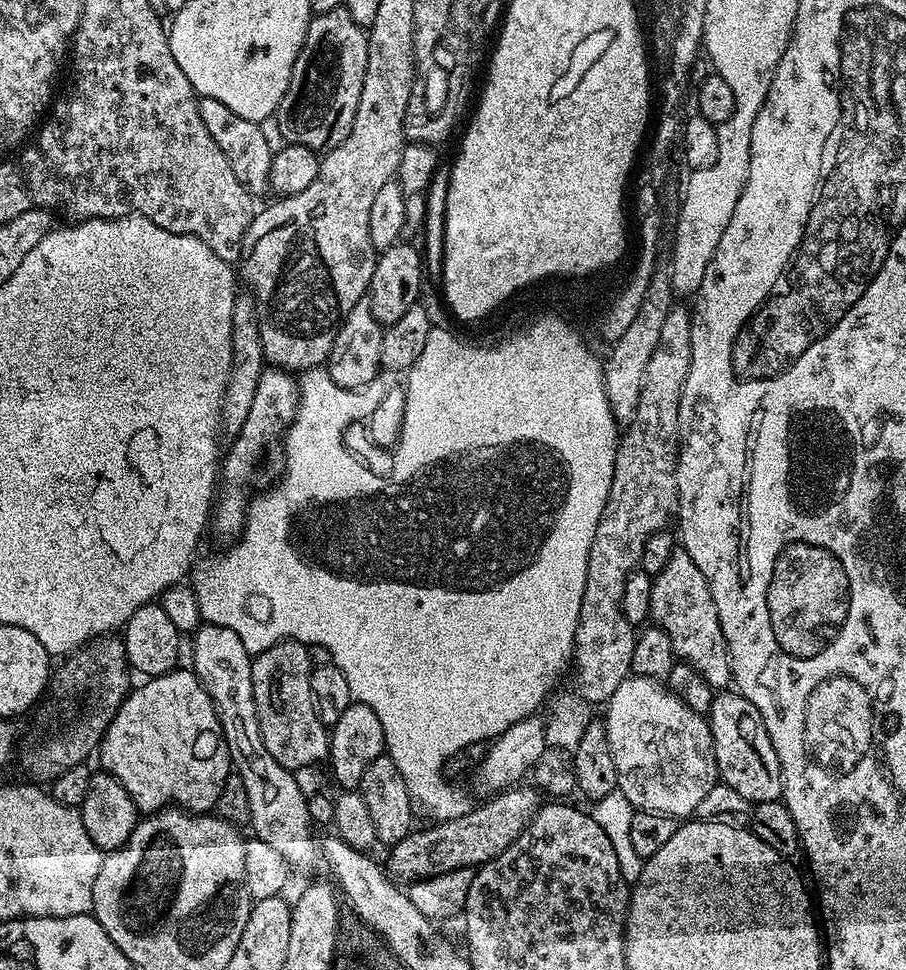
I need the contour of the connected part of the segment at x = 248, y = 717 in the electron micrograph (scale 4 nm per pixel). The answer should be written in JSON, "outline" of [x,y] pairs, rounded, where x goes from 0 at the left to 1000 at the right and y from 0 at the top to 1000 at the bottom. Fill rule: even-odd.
{"outline":[[[228,641],[220,644],[212,660],[211,692],[223,703],[227,715],[232,715],[236,732],[247,754],[247,764],[252,770],[252,782],[259,799],[267,802],[272,819],[316,819],[316,835],[320,835],[320,852],[338,852],[338,868],[351,868],[347,861],[347,843],[340,838],[341,822],[329,814],[326,799],[311,791],[294,773],[289,765],[289,753],[283,739],[280,724],[280,703],[278,702],[279,673],[267,666],[267,658],[249,645]]]}

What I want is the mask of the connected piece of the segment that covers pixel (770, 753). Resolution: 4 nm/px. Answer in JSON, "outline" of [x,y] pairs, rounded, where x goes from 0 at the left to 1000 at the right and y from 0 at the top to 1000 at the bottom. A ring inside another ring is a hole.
{"outline":[[[795,711],[786,719],[779,741],[788,765],[788,781],[794,803],[815,814],[815,819],[819,819],[819,823],[823,823],[831,830],[862,824],[865,815],[863,794],[838,732],[818,718],[816,712]]]}

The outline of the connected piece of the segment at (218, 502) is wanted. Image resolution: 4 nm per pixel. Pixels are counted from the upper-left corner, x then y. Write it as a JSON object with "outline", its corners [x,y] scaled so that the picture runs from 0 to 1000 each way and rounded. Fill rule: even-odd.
{"outline":[[[304,377],[292,378],[285,402],[280,402],[280,414],[276,414],[276,427],[272,427],[272,435],[267,435],[267,443],[260,453],[251,459],[252,467],[246,467],[245,481],[241,491],[245,498],[241,503],[241,510],[236,515],[235,543],[245,553],[264,554],[269,546],[269,538],[274,530],[274,521],[280,509],[286,509],[297,501],[306,498],[313,489],[313,446],[318,444],[320,434],[331,423],[331,398],[328,389],[312,379]]]}

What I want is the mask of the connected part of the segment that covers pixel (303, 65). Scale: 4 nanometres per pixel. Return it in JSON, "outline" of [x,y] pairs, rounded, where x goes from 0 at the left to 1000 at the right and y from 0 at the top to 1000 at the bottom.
{"outline":[[[377,6],[348,13],[340,25],[333,52],[325,64],[316,97],[305,110],[307,134],[311,134],[315,146],[338,151],[350,159],[377,147],[382,138],[386,138],[386,130],[391,130],[391,118],[395,118],[405,63],[403,26],[391,23]]]}

